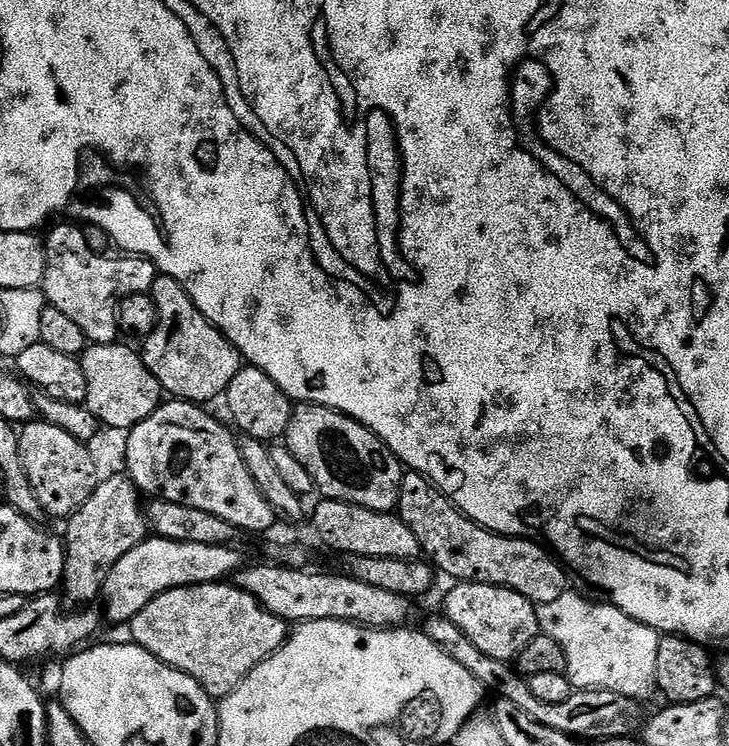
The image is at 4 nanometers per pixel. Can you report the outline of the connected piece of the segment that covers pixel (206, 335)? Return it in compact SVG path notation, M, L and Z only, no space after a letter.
M167 274L157 275L152 283L151 298L157 308L157 320L153 332L143 341L142 355L144 364L154 374L161 389L169 397L178 400L191 400L193 404L207 405L207 400L216 400L227 393L230 382L234 382L234 374L238 374L242 367L242 357L235 346L226 339L218 329L206 319L194 306L190 294L174 278Z

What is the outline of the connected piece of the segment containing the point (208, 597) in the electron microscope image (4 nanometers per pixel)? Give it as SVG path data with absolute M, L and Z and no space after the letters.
M232 582L192 584L188 588L166 590L154 598L130 621L131 639L139 648L145 648L166 666L194 678L202 690L219 702L239 686L266 658L270 658L288 640L289 621L265 610L250 594Z

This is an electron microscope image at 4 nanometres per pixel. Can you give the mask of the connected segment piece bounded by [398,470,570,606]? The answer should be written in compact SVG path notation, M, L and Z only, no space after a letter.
M405 471L404 481L400 487L398 515L402 522L406 522L406 526L410 526L410 530L414 530L414 538L418 538L421 553L441 573L444 571L446 575L453 576L451 578L453 581L469 580L470 582L482 582L509 588L522 594L531 604L537 606L546 602L555 602L557 598L562 598L564 592L569 591L569 573L547 547L541 546L537 541L526 540L519 536L501 536L498 532L491 532L488 528L475 524L439 488L429 483L421 473Z

